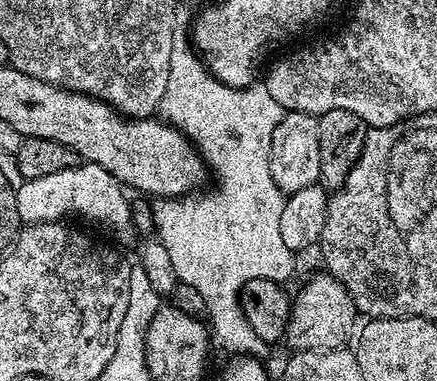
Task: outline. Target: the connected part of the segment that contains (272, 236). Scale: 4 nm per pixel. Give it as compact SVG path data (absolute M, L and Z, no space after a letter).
M176 27L172 31L172 59L168 63L168 84L164 86L164 99L158 105L158 113L161 120L166 124L176 127L185 137L189 137L193 145L198 148L203 161L206 162L206 168L218 180L218 186L211 193L199 192L197 195L187 195L184 197L164 197L153 202L154 213L150 207L151 202L142 195L135 196L130 203L130 217L133 228L146 233L155 229L156 240L163 245L170 254L177 255L176 261L180 268L177 270L177 280L184 285L196 287L196 291L200 291L200 295L204 295L204 303L206 304L206 313L214 316L214 325L212 321L212 341L215 346L218 345L222 349L227 349L230 355L262 355L265 349L268 349L267 342L262 341L256 335L256 331L252 331L252 326L248 323L248 319L244 319L244 311L242 305L238 302L238 295L241 293L244 283L248 283L248 279L272 279L279 283L286 283L286 280L294 273L294 257L295 250L284 247L284 238L280 236L280 211L284 211L284 203L286 197L280 187L276 187L276 183L272 179L272 171L270 170L270 148L272 147L272 131L276 131L276 127L280 123L283 115L280 103L276 103L276 99L272 99L272 95L267 91L265 84L255 83L246 86L245 89L233 89L224 83L220 83L213 77L202 64L201 57L192 48L191 42L188 40L188 33L182 30L182 27Z

